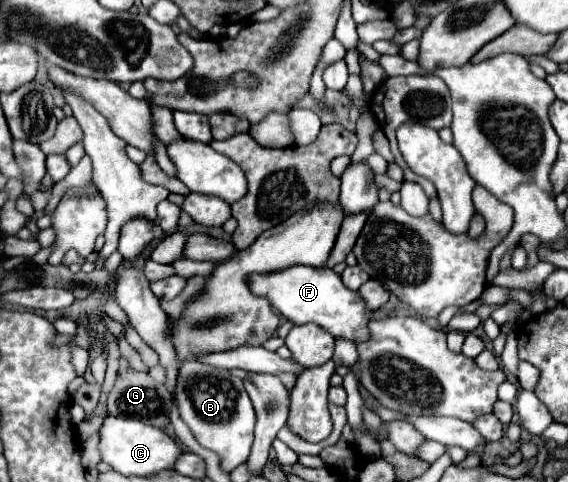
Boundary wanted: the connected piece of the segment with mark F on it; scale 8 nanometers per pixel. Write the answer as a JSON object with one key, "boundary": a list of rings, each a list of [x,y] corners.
{"boundary":[[[292,266],[282,272],[266,274],[266,276],[252,276],[250,280],[252,292],[258,296],[266,296],[278,312],[282,312],[292,324],[306,324],[314,322],[328,330],[334,338],[344,338],[354,344],[364,342],[370,322],[370,310],[366,308],[364,300],[360,300],[358,292],[346,288],[340,276],[330,268],[310,268],[310,266]]]}

